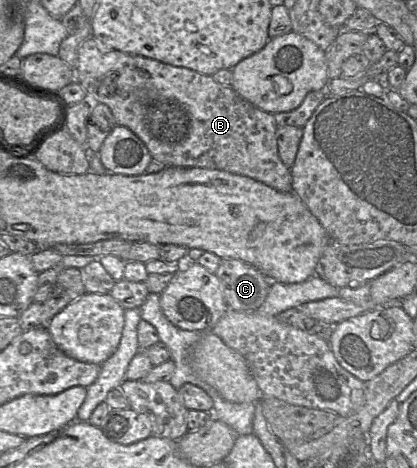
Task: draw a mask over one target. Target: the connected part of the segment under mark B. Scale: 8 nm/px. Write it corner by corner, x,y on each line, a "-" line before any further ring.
93,36
84,41
79,47
75,80
78,81
85,91
97,102
107,105
113,114
116,125
122,125
130,129
145,144
153,160
162,163
165,167
202,167
219,169
250,177
279,192
293,192
290,168
285,166
278,154
275,135
278,126
275,122
274,115
255,107
243,99
231,85
219,84
211,76
200,74
188,68
177,67
155,59
139,55
129,55
112,48
106,48
93,38

